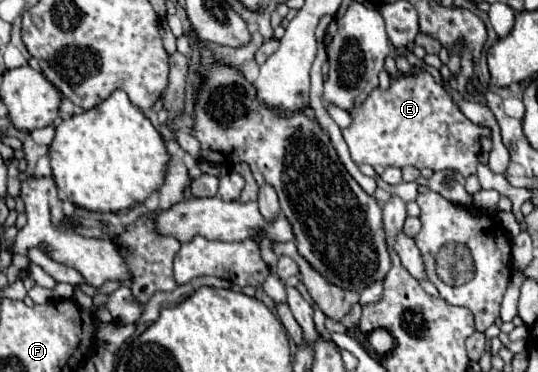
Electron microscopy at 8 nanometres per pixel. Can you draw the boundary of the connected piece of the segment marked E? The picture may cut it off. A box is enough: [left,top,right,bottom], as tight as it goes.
[342,47,490,177]

